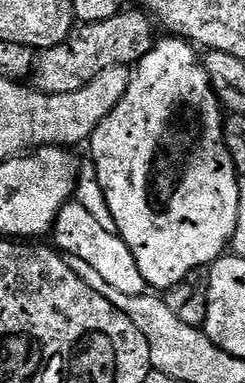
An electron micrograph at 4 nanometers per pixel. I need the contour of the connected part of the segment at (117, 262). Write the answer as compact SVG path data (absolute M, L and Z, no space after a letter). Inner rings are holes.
M76 199L67 202L59 211L51 230L52 237L52 244L66 258L83 259L83 263L95 267L95 271L99 271L111 287L123 291L123 295L143 295L147 291L143 271L139 271L139 263L135 263L135 255L131 255L131 247L127 247L127 243L117 234L108 234L95 216Z

